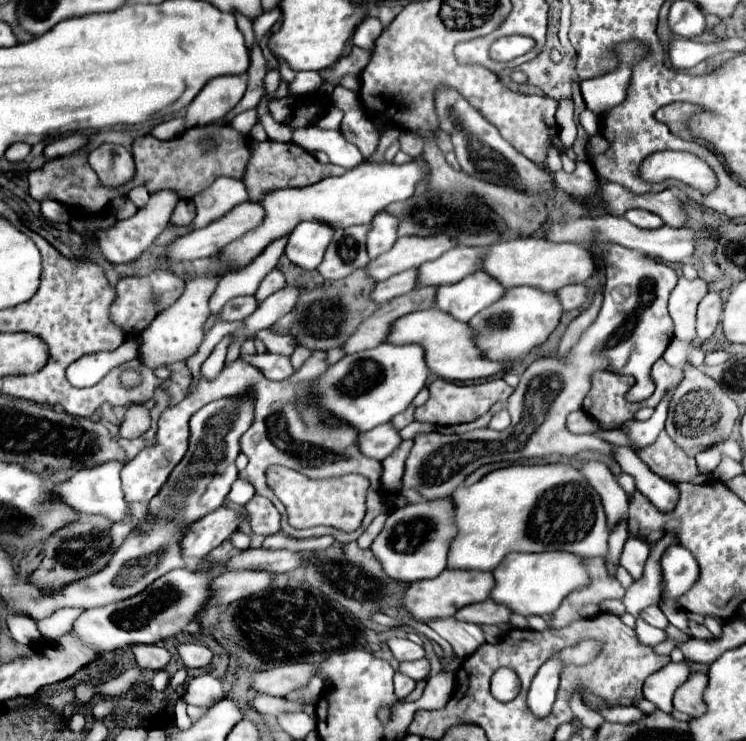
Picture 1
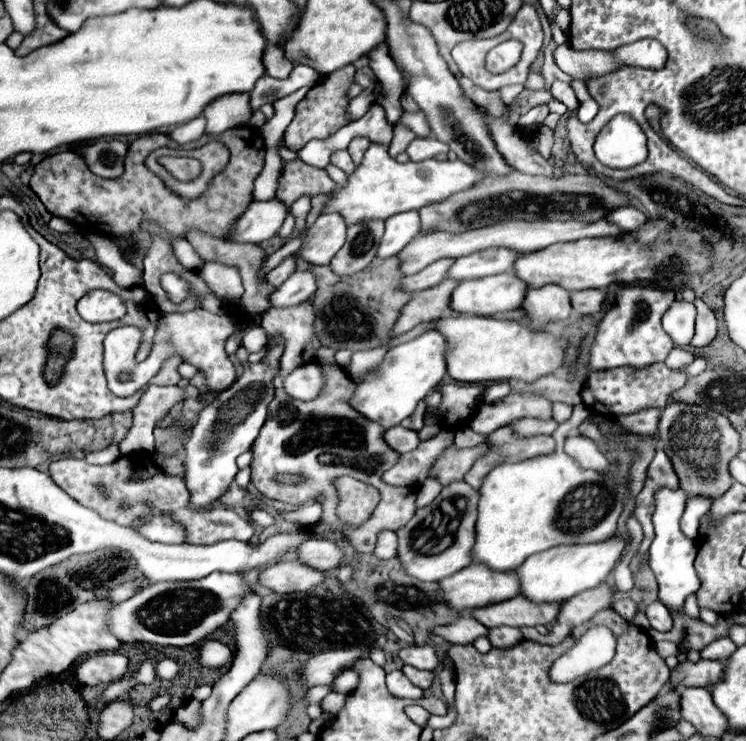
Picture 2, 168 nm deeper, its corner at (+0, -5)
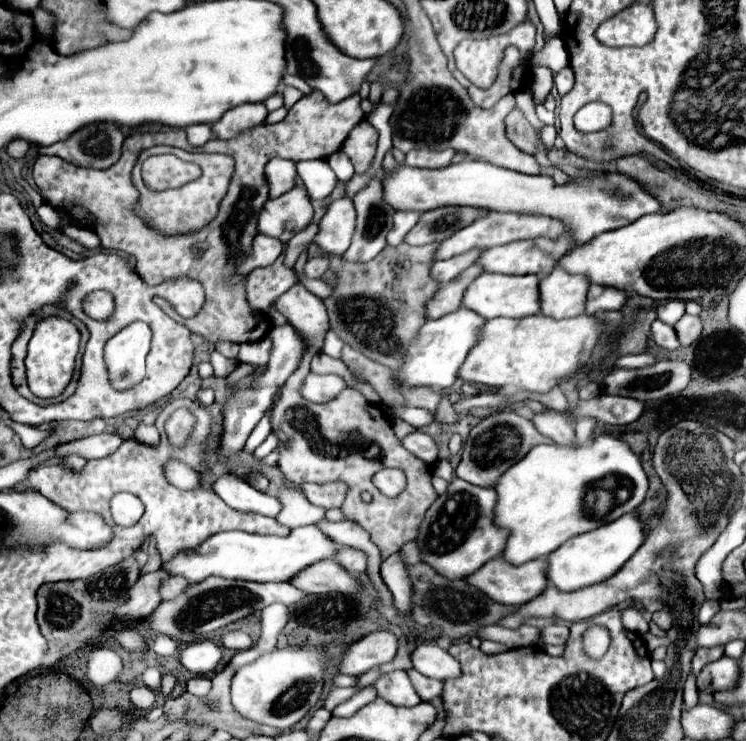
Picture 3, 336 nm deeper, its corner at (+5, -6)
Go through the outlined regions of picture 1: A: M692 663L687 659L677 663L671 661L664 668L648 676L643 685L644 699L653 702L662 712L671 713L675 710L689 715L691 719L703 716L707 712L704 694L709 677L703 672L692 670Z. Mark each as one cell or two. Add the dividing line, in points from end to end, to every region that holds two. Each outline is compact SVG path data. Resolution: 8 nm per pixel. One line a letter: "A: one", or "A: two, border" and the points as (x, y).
A: two, border (694, 671), (673, 694), (672, 705), (674, 709)

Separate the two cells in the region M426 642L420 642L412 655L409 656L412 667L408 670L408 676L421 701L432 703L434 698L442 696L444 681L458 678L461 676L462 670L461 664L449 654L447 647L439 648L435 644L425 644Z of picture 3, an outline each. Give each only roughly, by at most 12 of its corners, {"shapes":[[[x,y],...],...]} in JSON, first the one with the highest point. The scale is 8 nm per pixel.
{"shapes":[[[420,642],[413,669],[441,681],[461,676],[447,647]],[[408,670],[422,702],[442,696],[444,681],[428,678]]]}

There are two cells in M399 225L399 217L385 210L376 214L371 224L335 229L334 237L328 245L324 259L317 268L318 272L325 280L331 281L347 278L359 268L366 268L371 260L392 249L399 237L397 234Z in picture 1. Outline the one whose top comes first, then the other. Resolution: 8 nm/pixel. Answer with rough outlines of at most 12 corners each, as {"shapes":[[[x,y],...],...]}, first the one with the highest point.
{"shapes":[[[387,210],[372,219],[369,258],[385,254],[398,240],[399,217]],[[372,225],[335,229],[318,272],[341,280],[371,262]]]}

